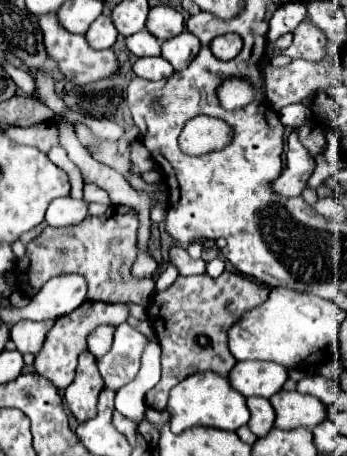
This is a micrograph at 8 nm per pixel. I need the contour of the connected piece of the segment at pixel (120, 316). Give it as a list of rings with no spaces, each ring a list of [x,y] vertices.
[[[84,302],[82,306],[78,306],[74,312],[62,316],[56,320],[56,324],[52,326],[52,330],[46,336],[46,342],[42,346],[42,350],[36,354],[34,360],[34,370],[36,374],[44,376],[46,380],[50,380],[54,384],[54,388],[64,390],[66,386],[72,384],[74,380],[74,370],[78,364],[78,356],[80,352],[86,350],[86,336],[100,324],[112,324],[118,326],[122,322],[126,322],[130,316],[128,306],[126,304],[106,304],[106,302]]]

